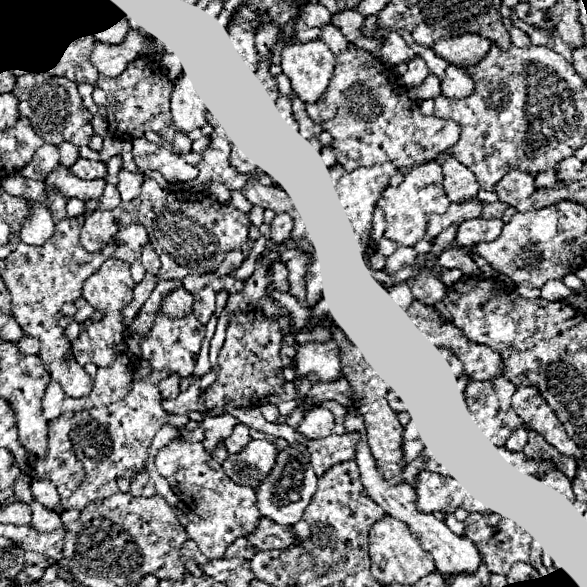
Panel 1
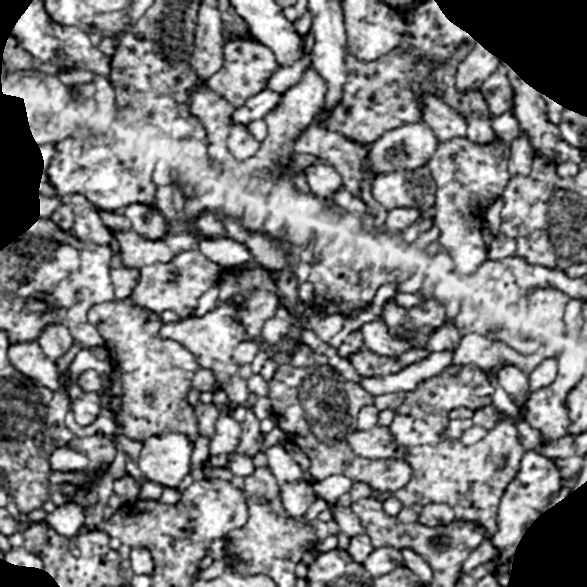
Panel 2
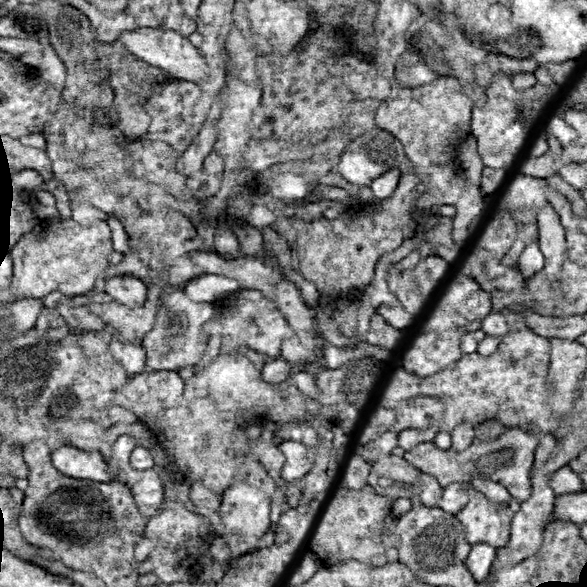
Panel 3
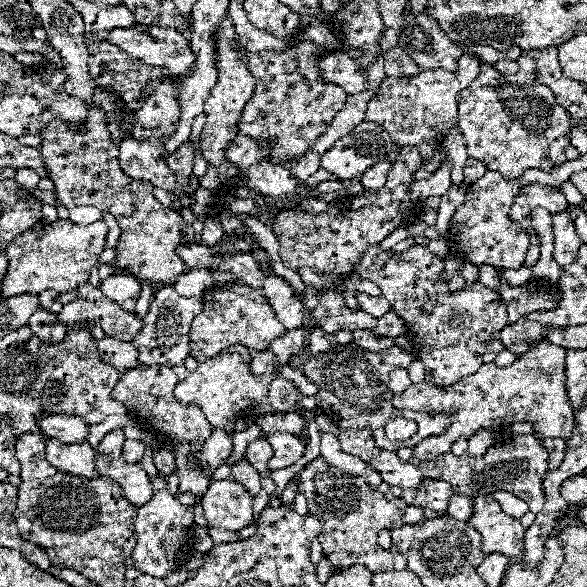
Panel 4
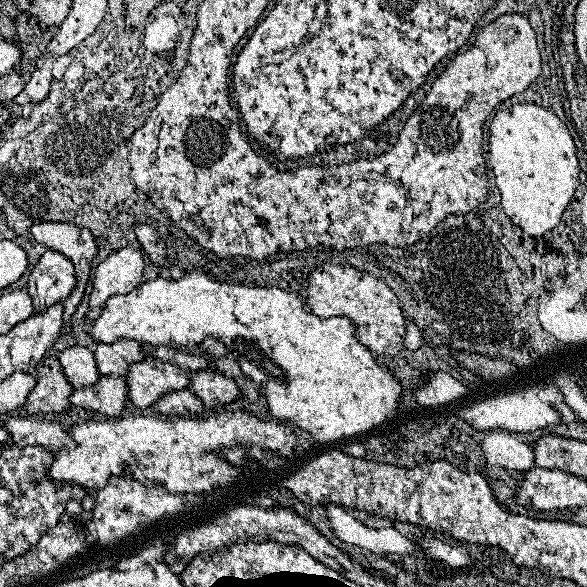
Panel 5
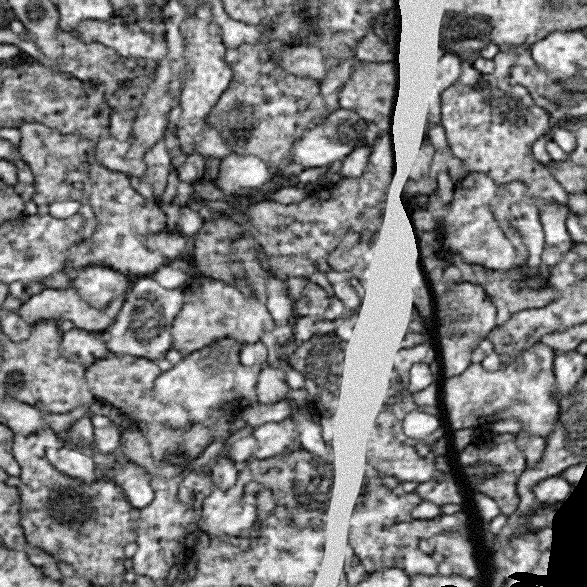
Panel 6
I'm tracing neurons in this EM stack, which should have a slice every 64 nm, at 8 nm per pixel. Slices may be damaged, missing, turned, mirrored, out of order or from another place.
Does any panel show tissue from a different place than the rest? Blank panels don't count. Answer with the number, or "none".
5

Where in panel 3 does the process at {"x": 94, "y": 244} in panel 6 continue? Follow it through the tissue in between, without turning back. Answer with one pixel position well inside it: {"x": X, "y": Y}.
{"x": 90, "y": 157}

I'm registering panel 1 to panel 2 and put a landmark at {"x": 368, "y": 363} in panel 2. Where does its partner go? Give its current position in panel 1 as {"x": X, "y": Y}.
{"x": 182, "y": 304}

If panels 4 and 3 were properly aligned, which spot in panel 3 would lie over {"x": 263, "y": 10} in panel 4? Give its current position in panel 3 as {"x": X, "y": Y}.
{"x": 269, "y": 14}

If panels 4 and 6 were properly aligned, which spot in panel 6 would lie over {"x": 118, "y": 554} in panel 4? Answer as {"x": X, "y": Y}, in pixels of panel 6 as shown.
{"x": 120, "y": 556}

